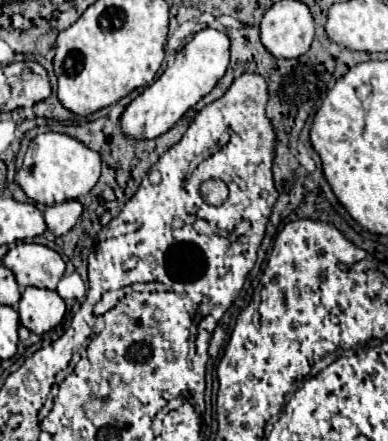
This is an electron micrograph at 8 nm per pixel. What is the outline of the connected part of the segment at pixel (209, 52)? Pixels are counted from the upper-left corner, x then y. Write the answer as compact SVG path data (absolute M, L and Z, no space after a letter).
M204 28L194 34L194 38L176 52L174 62L166 66L162 76L152 82L138 98L134 98L120 116L122 134L130 140L154 140L166 134L188 108L192 108L200 98L204 98L216 82L224 76L230 62L230 40L224 32L214 28Z

